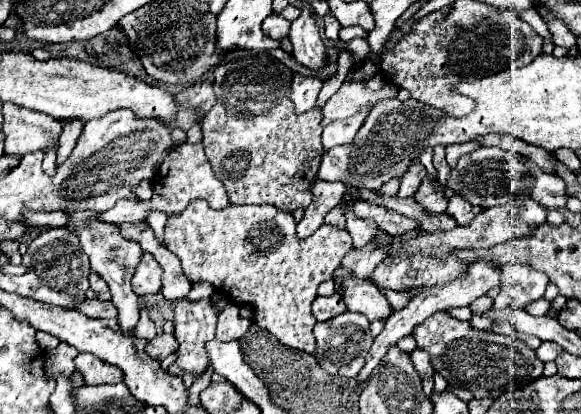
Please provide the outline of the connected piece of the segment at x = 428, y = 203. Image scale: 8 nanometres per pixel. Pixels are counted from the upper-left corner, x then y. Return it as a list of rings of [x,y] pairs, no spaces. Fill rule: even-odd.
[[[426,177],[420,185],[420,189],[416,191],[416,197],[414,197],[428,213],[444,213],[446,211],[446,199],[440,191],[434,191],[432,185],[430,185],[430,177]]]

